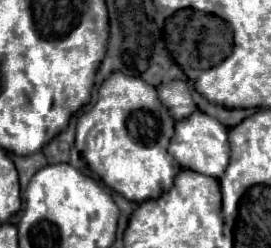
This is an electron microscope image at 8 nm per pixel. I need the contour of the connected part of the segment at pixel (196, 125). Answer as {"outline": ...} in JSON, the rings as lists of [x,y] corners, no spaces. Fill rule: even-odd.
{"outline":[[[194,111],[190,117],[176,123],[176,133],[170,139],[168,151],[182,169],[192,169],[202,175],[210,175],[210,177],[218,179],[218,177],[222,177],[222,173],[228,167],[228,157],[230,157],[228,129],[214,117],[210,117],[202,111]]]}

